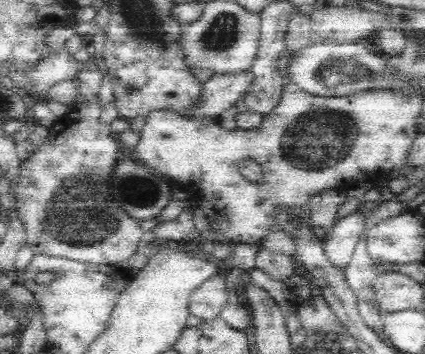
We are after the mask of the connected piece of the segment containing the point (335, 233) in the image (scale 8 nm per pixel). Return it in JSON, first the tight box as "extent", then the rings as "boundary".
{"extent":[323,204,376,271],"boundary":[[[376,204],[366,205],[366,208],[337,219],[329,233],[328,239],[323,241],[326,257],[336,267],[345,271],[351,263],[356,245],[366,231],[366,213],[376,207]]]}

